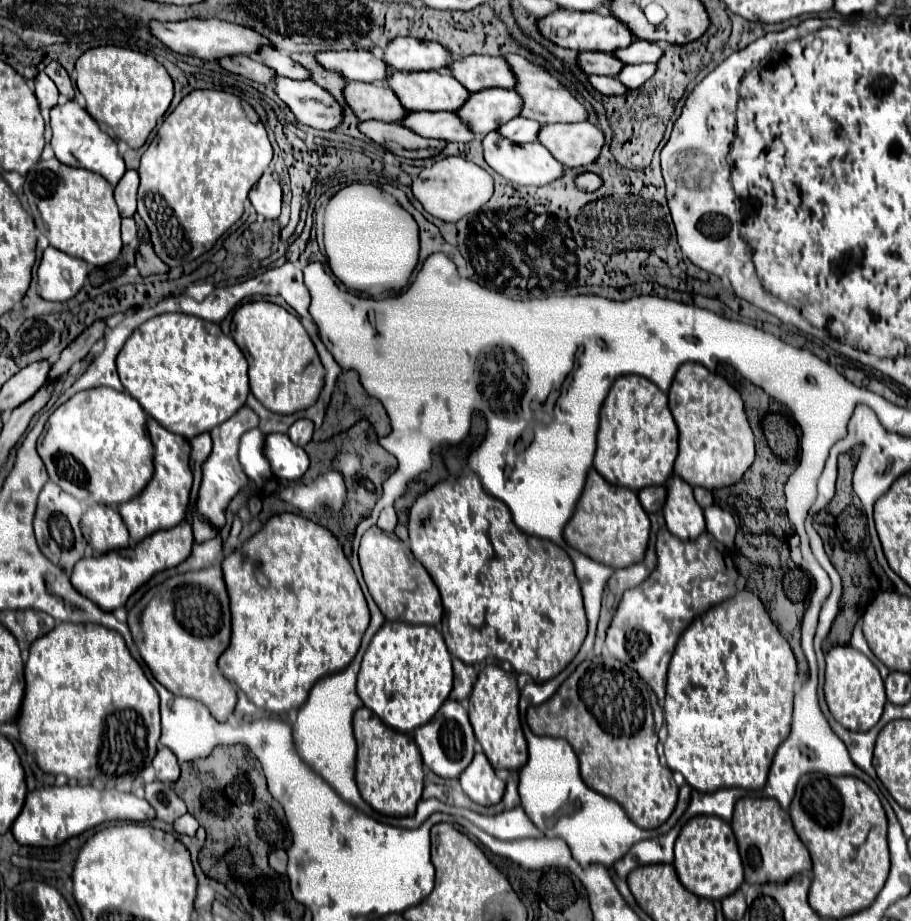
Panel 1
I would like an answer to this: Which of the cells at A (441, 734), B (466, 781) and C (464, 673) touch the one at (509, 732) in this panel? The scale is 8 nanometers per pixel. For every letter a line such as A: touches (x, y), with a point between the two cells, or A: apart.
A: touches (473, 731)
B: touches (486, 756)
C: touches (474, 684)

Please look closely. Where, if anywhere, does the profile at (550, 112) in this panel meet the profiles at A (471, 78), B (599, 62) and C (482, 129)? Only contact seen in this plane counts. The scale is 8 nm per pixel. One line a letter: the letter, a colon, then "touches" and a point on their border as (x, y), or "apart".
A: touches (512, 70)
B: apart
C: touches (520, 99)

